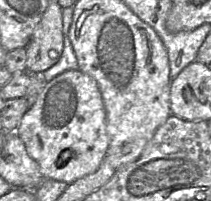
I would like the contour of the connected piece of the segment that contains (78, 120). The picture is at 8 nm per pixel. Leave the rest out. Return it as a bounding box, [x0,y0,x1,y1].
[16,69,109,184]

